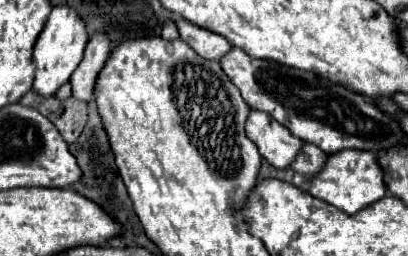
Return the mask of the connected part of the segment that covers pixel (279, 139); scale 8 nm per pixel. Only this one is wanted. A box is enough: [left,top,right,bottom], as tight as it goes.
[245,109,303,169]

